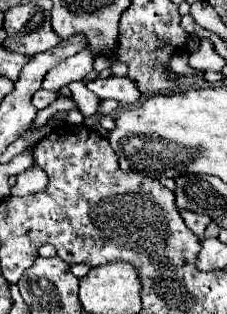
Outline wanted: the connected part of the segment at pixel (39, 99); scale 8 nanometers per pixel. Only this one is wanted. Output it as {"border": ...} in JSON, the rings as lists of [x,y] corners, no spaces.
{"border":[[[39,90],[39,92],[35,92],[35,96],[33,96],[33,106],[37,108],[37,110],[41,110],[41,108],[47,108],[51,102],[55,102],[57,100],[57,94],[53,94],[53,92],[49,92],[49,90]]]}

